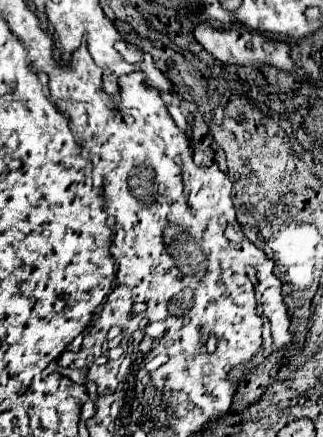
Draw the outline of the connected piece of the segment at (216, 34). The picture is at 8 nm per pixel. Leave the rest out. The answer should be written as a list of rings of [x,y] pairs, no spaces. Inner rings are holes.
[[[198,24],[194,28],[194,36],[196,40],[204,46],[204,50],[214,56],[218,62],[222,62],[222,66],[262,66],[262,64],[270,64],[274,68],[280,68],[284,72],[298,72],[298,68],[294,68],[294,62],[288,58],[288,46],[286,44],[272,44],[266,42],[263,34],[250,34],[250,32],[224,32],[224,30],[216,30],[212,26],[206,24]]]

